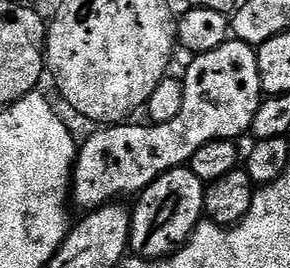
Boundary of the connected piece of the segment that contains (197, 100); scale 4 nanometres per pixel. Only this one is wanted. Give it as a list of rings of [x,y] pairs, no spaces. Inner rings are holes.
[[[231,38],[224,46],[197,53],[191,60],[194,61],[187,66],[186,76],[184,75],[182,80],[184,106],[180,106],[180,114],[176,114],[172,122],[153,126],[123,122],[106,126],[95,131],[94,135],[89,136],[79,147],[72,181],[72,200],[75,205],[79,204],[82,210],[93,210],[126,198],[122,196],[137,197],[153,180],[160,178],[160,174],[189,165],[192,154],[196,154],[200,146],[213,140],[237,141],[238,136],[245,137],[249,133],[252,118],[256,118],[256,110],[264,99],[260,86],[257,51],[251,45]]]

